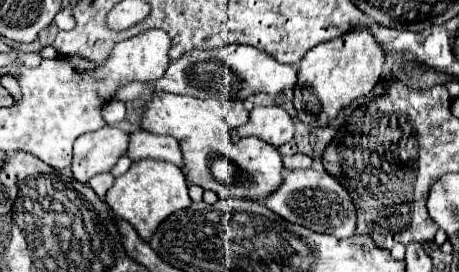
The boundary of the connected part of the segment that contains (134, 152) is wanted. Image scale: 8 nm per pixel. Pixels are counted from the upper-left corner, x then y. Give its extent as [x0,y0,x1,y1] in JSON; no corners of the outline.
[126,129,184,167]

